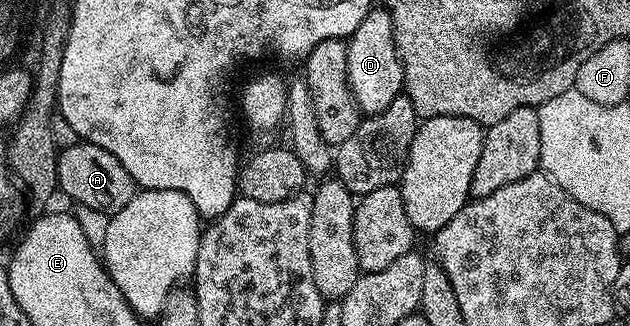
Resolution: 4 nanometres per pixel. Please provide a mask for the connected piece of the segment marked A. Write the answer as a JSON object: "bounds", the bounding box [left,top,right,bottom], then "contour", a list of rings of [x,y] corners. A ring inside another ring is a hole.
{"bounds":[58,140,136,215],"contour":[[[74,140],[71,146],[63,145],[58,151],[58,190],[66,193],[72,203],[88,205],[107,215],[120,212],[136,193],[132,176],[128,176],[124,164],[112,152],[104,152],[104,148],[81,140]]]}

